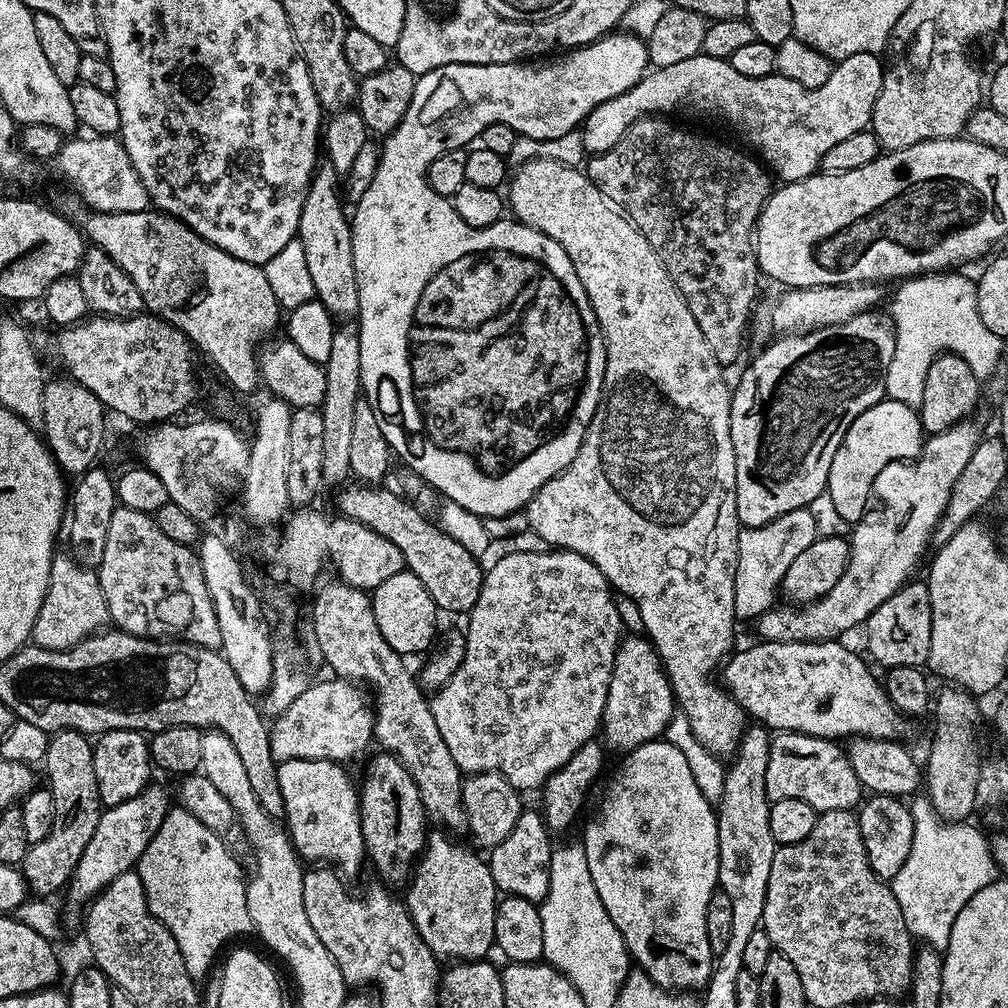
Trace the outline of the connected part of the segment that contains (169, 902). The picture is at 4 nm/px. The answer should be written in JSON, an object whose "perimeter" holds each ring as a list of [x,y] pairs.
{"perimeter":[[[179,806],[168,811],[162,826],[154,834],[150,846],[146,846],[140,859],[138,871],[150,910],[170,930],[170,934],[174,934],[174,942],[178,942],[182,962],[186,962],[190,978],[197,982],[203,981],[202,978],[207,974],[216,951],[231,936],[253,931],[252,919],[246,906],[246,872],[240,867],[241,861],[235,860],[228,853],[223,842],[210,830],[206,830],[206,826],[202,826],[202,822],[194,818],[194,814]]]}

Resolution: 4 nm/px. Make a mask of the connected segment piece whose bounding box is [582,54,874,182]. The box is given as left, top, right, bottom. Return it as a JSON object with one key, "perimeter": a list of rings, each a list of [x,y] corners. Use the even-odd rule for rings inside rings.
{"perimeter":[[[703,54],[685,58],[675,66],[652,68],[630,90],[599,104],[584,119],[584,151],[595,154],[610,150],[628,127],[644,116],[672,114],[668,112],[685,108],[700,116],[725,120],[749,144],[749,149],[757,148],[752,150],[759,153],[766,164],[768,159],[767,167],[777,177],[780,175],[781,181],[801,180],[819,169],[822,154],[826,154],[830,146],[850,138],[850,134],[865,131],[872,123],[873,89],[860,88],[856,81],[860,72],[852,64],[855,63],[851,59],[839,61],[830,78],[817,88],[807,88],[779,74],[746,78],[746,74],[738,74],[727,60]]]}

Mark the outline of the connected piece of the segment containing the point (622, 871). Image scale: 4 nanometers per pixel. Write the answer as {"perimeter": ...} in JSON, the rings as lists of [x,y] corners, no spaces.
{"perimeter":[[[663,738],[652,740],[627,753],[623,760],[624,765],[604,788],[596,817],[584,828],[586,866],[590,866],[598,898],[610,914],[610,922],[618,926],[635,967],[658,986],[688,994],[703,989],[714,963],[710,938],[706,938],[706,906],[718,890],[717,813],[698,790],[698,782],[694,782],[694,774],[678,746],[670,746]]]}

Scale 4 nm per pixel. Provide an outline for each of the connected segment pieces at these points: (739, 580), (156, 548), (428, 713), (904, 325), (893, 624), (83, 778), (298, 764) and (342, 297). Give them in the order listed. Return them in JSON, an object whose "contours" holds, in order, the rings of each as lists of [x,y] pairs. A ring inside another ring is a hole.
{"contours":[[[[811,507],[790,510],[761,528],[744,528],[738,538],[738,558],[736,559],[736,581],[734,582],[734,610],[740,622],[755,621],[752,612],[759,616],[777,603],[776,592],[781,591],[786,570],[794,563],[794,558],[818,539],[816,516]]],[[[118,506],[114,510],[114,518],[110,518],[106,550],[98,571],[102,594],[106,594],[108,615],[119,631],[149,638],[184,640],[187,644],[219,649],[222,633],[218,630],[218,618],[214,614],[210,594],[206,594],[206,578],[202,578],[200,560],[189,545],[166,538],[166,534],[158,530],[155,515]]],[[[339,578],[322,584],[315,589],[316,597],[312,600],[312,632],[325,662],[336,671],[333,673],[339,679],[353,681],[374,693],[375,743],[380,743],[383,751],[398,757],[402,766],[406,766],[410,778],[414,778],[418,786],[429,821],[444,830],[467,829],[461,770],[450,750],[446,750],[446,742],[442,742],[429,697],[414,672],[404,665],[407,664],[405,657],[382,638],[382,630],[378,630],[378,622],[374,622],[371,595]]],[[[945,270],[913,276],[905,279],[893,294],[890,319],[896,329],[896,341],[890,370],[886,370],[884,391],[887,399],[919,409],[922,390],[926,387],[926,370],[930,370],[930,362],[943,352],[958,354],[981,382],[988,382],[995,374],[1004,356],[1005,341],[982,323],[978,314],[976,280],[960,274],[956,270]]],[[[927,583],[903,584],[893,596],[886,598],[886,602],[882,602],[882,606],[878,606],[878,610],[870,614],[870,618],[866,621],[867,628],[869,652],[867,655],[873,661],[876,659],[881,664],[881,669],[920,668],[927,665],[932,629],[932,611]]],[[[71,730],[57,732],[49,739],[42,768],[48,771],[46,786],[54,798],[54,823],[50,834],[42,842],[31,845],[18,866],[33,897],[55,897],[55,892],[67,885],[78,866],[78,858],[82,858],[82,850],[86,850],[90,838],[94,838],[94,830],[98,830],[102,805],[98,782],[94,782],[92,745],[93,741],[85,733]]],[[[281,760],[276,765],[278,786],[282,790],[284,803],[283,823],[288,837],[296,848],[301,861],[316,866],[331,866],[341,877],[356,876],[360,867],[366,864],[362,826],[360,825],[360,798],[357,785],[352,784],[343,763],[334,760]]],[[[324,162],[312,174],[312,181],[306,194],[306,202],[302,202],[302,218],[298,239],[302,242],[302,250],[306,250],[306,266],[310,269],[310,279],[314,281],[315,299],[328,311],[329,315],[340,322],[348,322],[359,313],[358,278],[354,270],[354,250],[352,249],[352,225],[349,217],[344,216],[344,208],[340,205],[342,192],[336,189],[338,173],[334,166]]]]}

